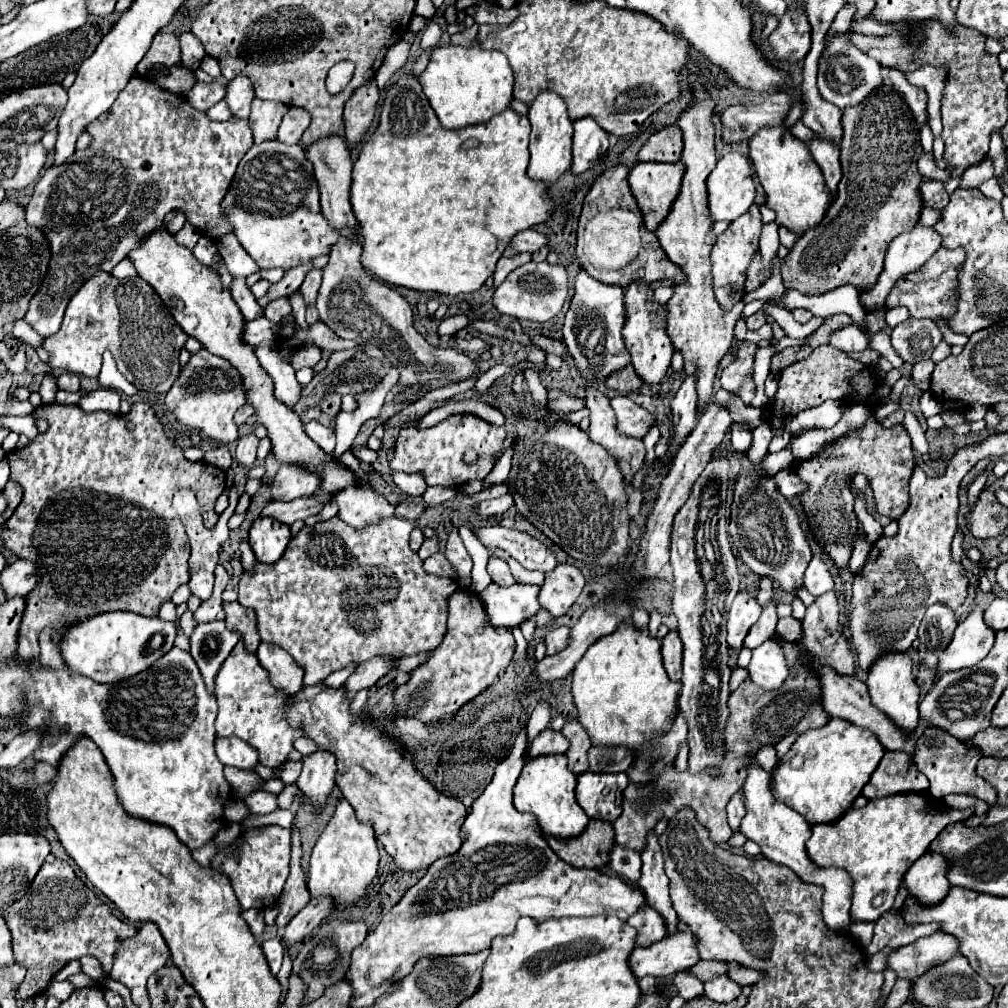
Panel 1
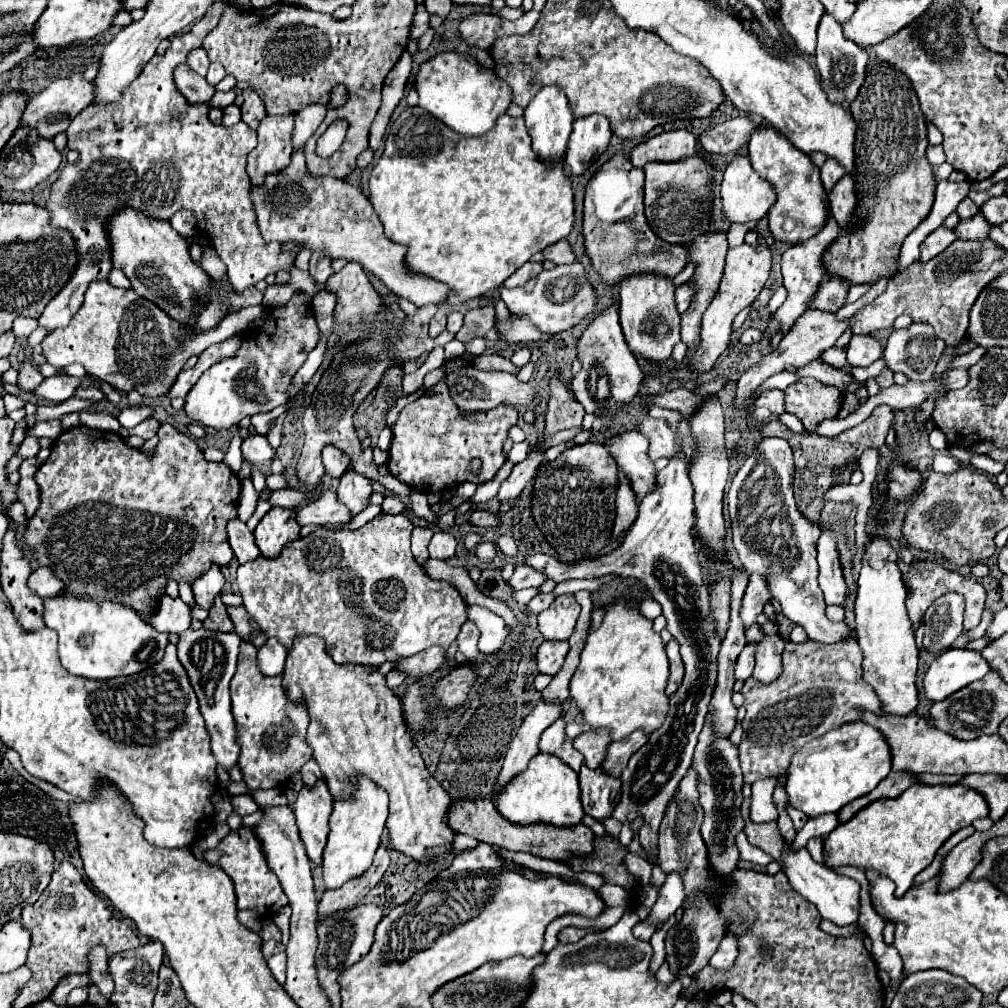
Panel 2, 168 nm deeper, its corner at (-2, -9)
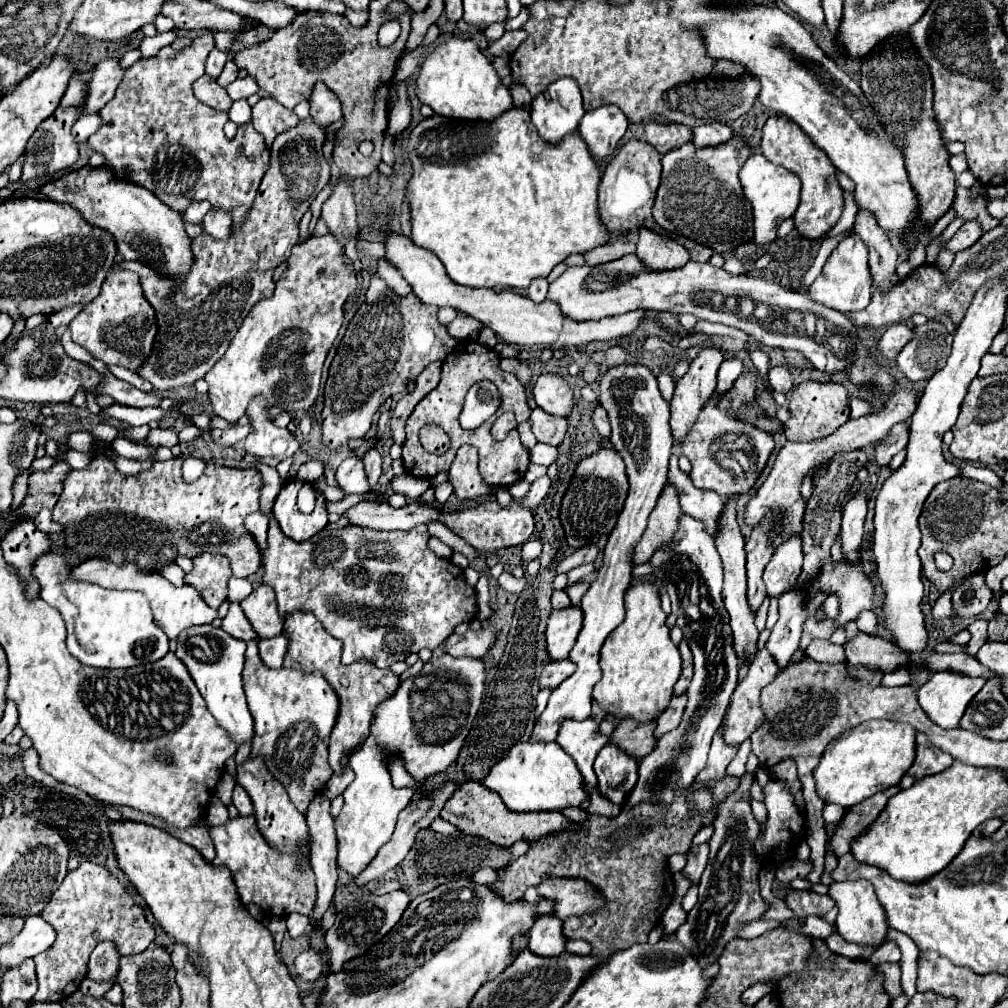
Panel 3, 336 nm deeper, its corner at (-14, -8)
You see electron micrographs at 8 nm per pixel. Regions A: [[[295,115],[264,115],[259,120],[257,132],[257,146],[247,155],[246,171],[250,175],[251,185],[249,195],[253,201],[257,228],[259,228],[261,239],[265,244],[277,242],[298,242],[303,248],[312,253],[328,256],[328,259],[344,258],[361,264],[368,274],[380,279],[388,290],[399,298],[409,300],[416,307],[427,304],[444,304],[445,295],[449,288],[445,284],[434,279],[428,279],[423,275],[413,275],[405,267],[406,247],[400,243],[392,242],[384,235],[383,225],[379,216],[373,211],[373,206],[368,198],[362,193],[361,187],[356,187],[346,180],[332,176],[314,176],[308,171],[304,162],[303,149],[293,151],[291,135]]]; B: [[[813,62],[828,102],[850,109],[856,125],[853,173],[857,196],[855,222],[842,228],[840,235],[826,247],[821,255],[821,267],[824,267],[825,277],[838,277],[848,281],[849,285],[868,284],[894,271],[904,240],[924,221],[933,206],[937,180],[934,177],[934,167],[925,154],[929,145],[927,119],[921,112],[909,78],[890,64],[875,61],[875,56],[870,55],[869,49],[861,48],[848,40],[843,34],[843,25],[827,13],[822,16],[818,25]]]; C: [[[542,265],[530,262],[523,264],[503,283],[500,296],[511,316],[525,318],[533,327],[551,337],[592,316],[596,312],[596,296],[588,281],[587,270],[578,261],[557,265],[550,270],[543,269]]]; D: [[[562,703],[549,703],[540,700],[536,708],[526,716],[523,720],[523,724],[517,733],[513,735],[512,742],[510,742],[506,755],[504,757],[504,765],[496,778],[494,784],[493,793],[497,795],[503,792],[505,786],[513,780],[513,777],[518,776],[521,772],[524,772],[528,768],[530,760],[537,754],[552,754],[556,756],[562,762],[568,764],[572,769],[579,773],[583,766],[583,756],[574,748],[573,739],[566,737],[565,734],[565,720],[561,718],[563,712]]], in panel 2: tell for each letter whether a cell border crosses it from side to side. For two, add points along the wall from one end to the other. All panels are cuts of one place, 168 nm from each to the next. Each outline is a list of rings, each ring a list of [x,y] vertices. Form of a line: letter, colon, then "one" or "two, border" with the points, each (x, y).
A: two, border (293, 151), (287, 165), (276, 172), (269, 172), (262, 182), (251, 185)
B: two, border (871, 55), (867, 62), (866, 76), (856, 97), (851, 102), (850, 108)
C: two, border (543, 269), (523, 284), (514, 287), (503, 287)
D: two, border (560, 718), (558, 717), (540, 735), (538, 741), (539, 752)

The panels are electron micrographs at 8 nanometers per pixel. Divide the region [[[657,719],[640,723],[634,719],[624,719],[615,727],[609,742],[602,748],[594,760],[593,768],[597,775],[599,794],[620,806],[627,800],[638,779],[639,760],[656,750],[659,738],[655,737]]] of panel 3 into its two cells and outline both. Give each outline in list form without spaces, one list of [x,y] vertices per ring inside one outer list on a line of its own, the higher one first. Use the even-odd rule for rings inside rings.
[[[624,719],[615,727],[609,742],[627,751],[629,755],[642,760],[651,751],[656,750],[659,738],[655,737],[657,719],[640,723],[634,719]]]
[[[608,742],[593,763],[599,794],[620,806],[627,800],[638,779],[639,760]]]

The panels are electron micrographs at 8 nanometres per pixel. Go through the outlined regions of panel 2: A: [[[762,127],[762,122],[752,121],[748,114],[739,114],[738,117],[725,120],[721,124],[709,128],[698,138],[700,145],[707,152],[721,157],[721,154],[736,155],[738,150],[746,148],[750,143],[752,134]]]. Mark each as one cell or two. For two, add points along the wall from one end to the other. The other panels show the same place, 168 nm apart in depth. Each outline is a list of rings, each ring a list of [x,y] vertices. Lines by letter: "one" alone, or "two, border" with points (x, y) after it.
A: one

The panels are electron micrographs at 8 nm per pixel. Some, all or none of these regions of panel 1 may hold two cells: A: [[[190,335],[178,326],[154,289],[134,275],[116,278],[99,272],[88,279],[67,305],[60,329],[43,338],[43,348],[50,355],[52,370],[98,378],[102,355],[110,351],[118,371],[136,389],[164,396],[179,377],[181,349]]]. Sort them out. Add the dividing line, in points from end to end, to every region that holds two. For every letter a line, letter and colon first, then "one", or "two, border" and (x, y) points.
A: one

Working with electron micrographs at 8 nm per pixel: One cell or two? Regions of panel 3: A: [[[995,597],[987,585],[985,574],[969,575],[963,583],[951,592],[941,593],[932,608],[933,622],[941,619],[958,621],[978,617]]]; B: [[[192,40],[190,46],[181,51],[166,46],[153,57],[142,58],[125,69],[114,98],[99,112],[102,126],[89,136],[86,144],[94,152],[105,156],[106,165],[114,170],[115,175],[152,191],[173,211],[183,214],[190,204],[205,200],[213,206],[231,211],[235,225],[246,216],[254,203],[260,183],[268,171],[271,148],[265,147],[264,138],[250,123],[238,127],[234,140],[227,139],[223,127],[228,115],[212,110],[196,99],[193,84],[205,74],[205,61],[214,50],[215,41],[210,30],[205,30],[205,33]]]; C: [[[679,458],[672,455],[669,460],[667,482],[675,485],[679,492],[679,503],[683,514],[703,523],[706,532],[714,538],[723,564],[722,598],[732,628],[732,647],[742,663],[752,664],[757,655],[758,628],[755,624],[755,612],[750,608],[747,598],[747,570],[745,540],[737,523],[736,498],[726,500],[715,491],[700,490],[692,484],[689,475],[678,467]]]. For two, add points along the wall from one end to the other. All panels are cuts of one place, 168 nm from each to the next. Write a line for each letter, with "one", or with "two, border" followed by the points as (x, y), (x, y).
A: two, border (952, 591), (950, 601), (954, 612), (953, 618)
B: one
C: two, border (727, 500), (719, 517), (716, 528), (717, 532), (714, 538)

